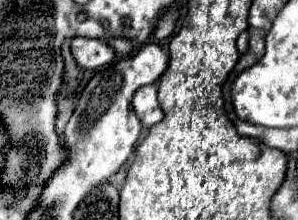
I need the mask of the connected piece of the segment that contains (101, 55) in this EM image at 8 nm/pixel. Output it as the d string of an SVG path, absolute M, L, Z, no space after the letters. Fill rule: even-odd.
M75 37L71 41L71 51L83 69L103 67L111 63L115 57L115 51L107 45L107 41L87 39L87 37Z

